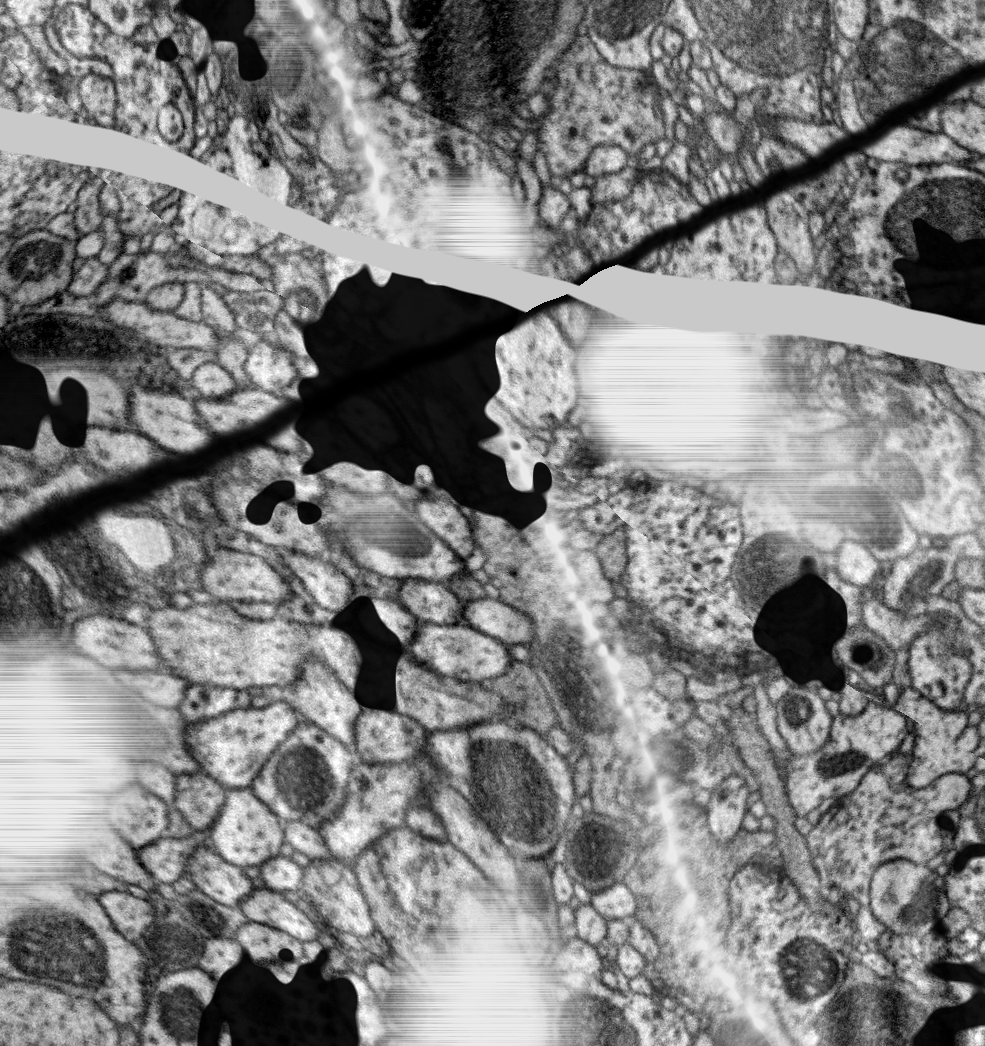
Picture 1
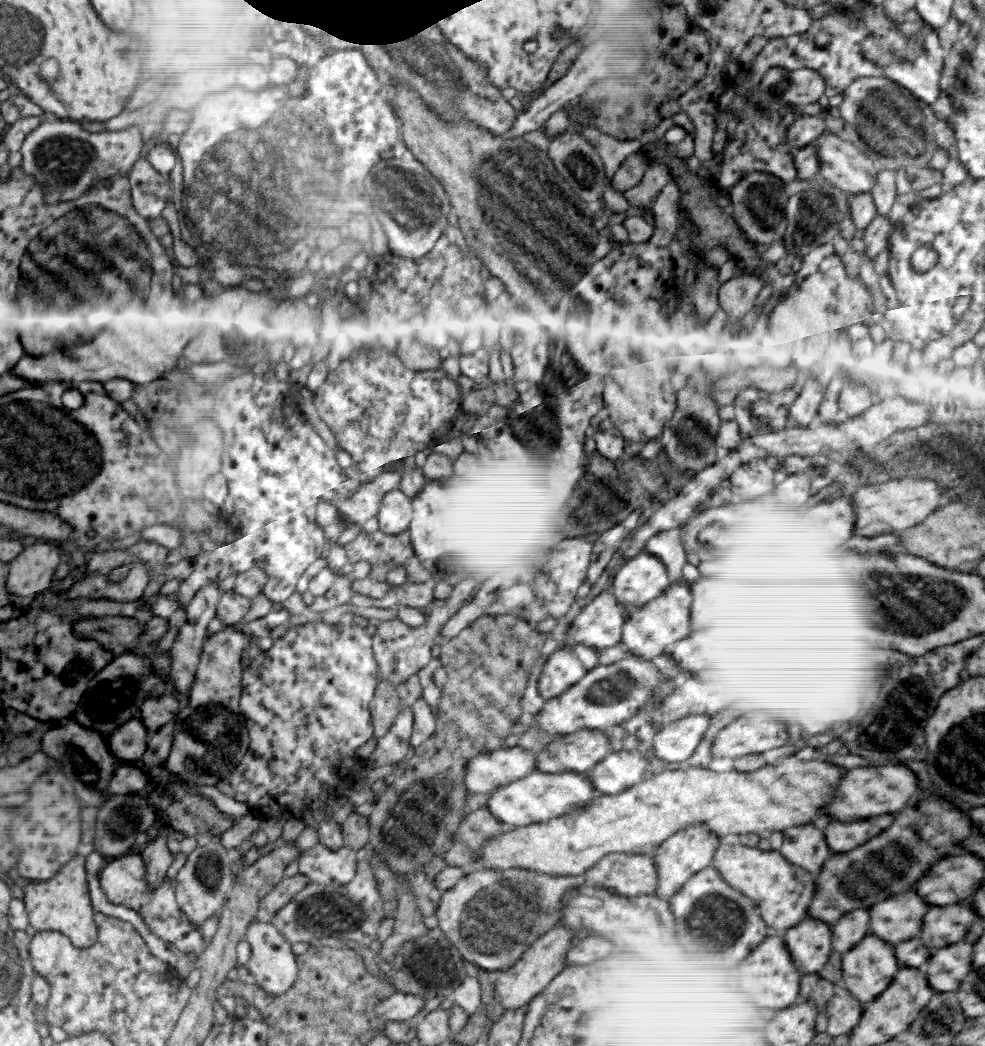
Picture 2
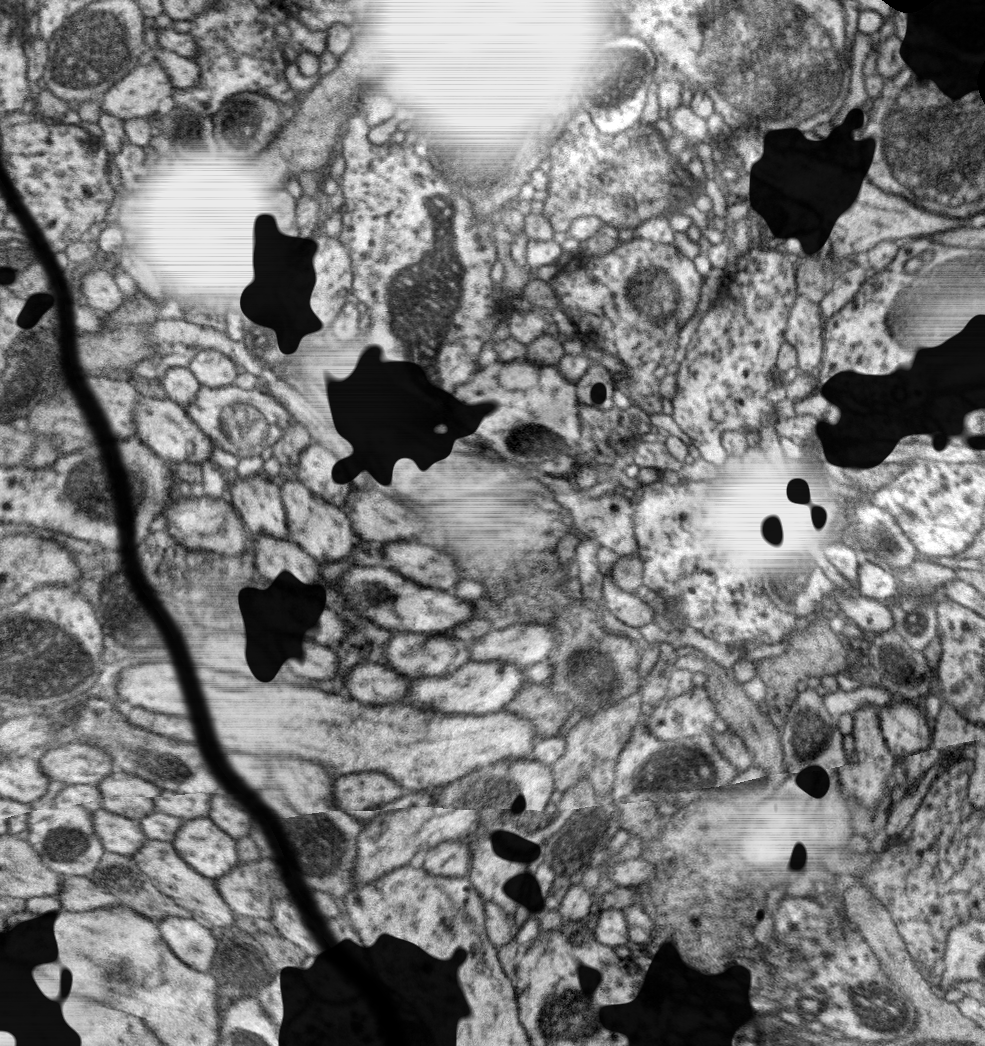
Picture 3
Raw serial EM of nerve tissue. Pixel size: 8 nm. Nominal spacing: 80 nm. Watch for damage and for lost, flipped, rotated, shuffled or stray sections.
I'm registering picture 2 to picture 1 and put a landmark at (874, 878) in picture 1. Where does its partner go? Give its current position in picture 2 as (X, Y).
(114, 1042)

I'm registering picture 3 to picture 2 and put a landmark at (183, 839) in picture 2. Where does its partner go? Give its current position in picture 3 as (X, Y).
(833, 685)

